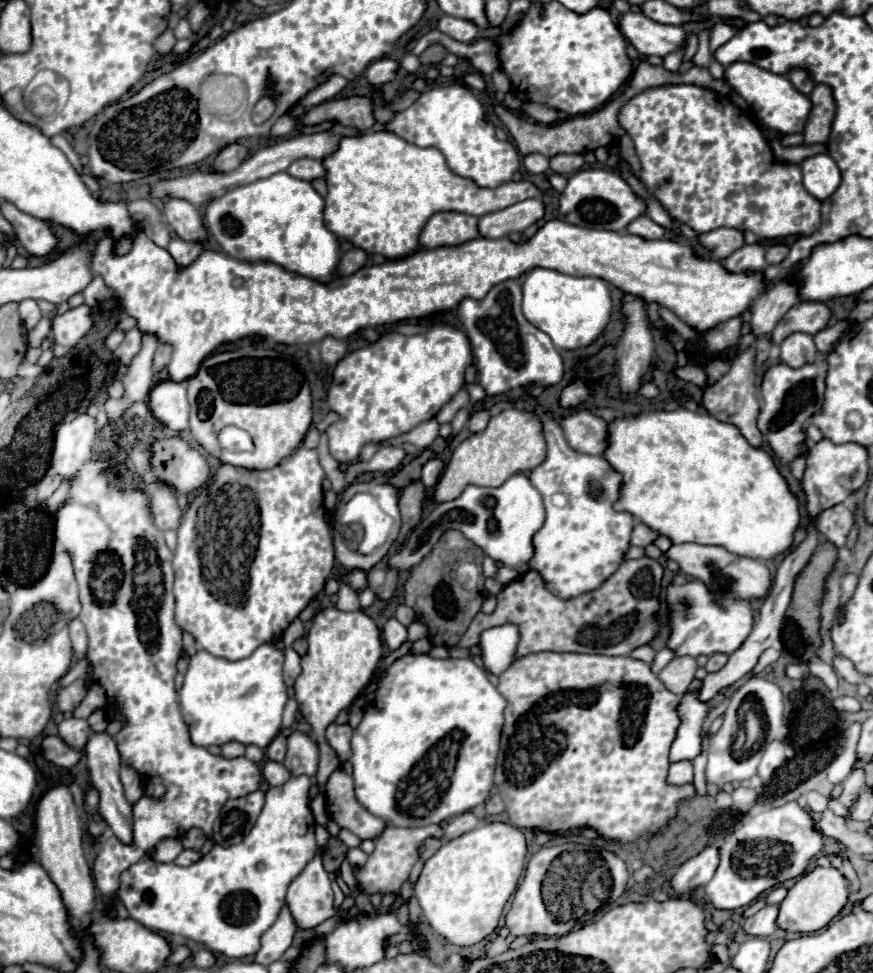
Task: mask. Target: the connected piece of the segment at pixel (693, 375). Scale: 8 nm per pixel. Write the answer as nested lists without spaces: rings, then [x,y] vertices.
[[[686,365],[686,367],[676,369],[676,375],[678,375],[682,381],[690,381],[690,383],[700,385],[700,387],[706,385],[706,371],[704,371],[704,369],[698,369],[698,367],[694,367],[694,365]]]

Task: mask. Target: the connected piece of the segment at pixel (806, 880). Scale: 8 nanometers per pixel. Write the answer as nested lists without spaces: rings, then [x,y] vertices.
[[[816,867],[802,875],[790,889],[786,899],[780,903],[776,925],[790,933],[814,933],[826,927],[838,911],[848,903],[846,879],[836,867]]]

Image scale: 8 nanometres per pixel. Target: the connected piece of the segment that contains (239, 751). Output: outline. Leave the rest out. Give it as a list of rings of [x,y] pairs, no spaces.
[[[230,741],[230,743],[224,743],[224,745],[222,745],[222,755],[228,757],[228,759],[242,757],[242,755],[244,755],[244,749],[246,749],[246,745],[242,745],[242,743],[238,743],[238,741]]]

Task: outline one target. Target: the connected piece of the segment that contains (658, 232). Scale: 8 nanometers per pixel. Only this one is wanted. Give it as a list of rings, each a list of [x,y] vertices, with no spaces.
[[[642,215],[640,219],[634,219],[628,225],[628,233],[640,235],[644,239],[662,239],[666,235],[666,229],[662,225],[658,225],[658,223],[654,223],[650,217]]]

